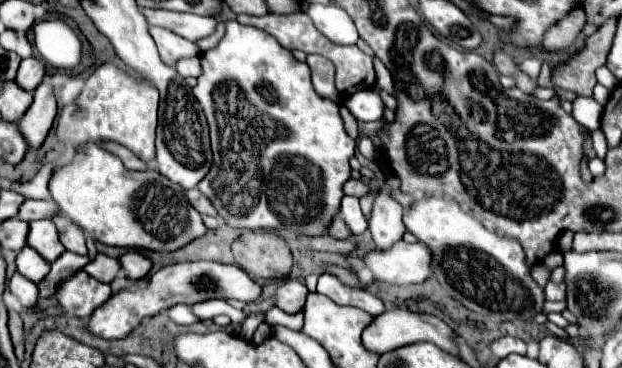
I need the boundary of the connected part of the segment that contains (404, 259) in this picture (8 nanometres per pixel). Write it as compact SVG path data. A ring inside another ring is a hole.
M396 241L386 251L372 249L362 257L362 261L372 271L376 281L384 281L392 285L422 283L432 275L430 249L420 241L416 243Z

